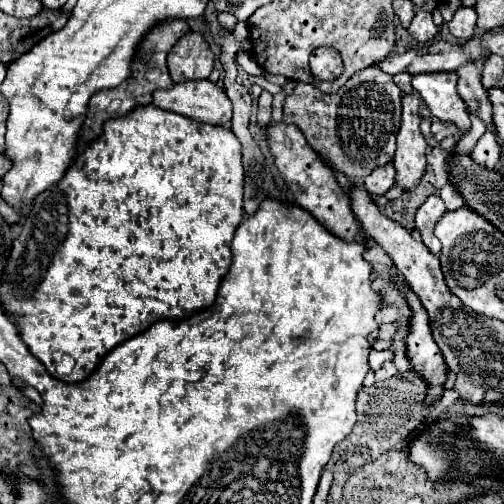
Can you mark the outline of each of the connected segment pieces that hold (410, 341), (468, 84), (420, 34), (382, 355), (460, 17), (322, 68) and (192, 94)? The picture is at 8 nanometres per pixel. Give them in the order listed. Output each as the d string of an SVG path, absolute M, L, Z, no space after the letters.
M400 283L400 287L404 289L408 305L414 311L412 325L410 325L410 335L406 337L408 357L412 361L412 369L422 373L424 379L430 383L430 391L428 391L426 401L432 403L438 395L442 395L444 381L446 381L446 363L444 363L440 347L432 339L428 313L424 311L420 299L406 285Z
M474 63L456 69L456 73L458 73L458 95L464 99L470 113L482 119L484 125L490 127L492 133L496 133L496 125L492 121L492 103L482 87L482 73L476 69Z
M418 9L412 23L410 23L410 27L408 27L408 33L420 43L430 41L438 33L438 27L436 27L436 23L432 19L432 13Z
M388 349L388 351L372 351L372 353L370 353L370 365L372 365L372 371L380 369L382 363L388 361L388 359L392 359L392 357L394 357L394 353L390 349Z
M460 7L448 23L450 33L458 39L470 39L476 33L476 11L472 7Z
M320 47L310 55L309 65L312 75L320 81L334 81L342 75L344 63L336 49Z
M192 79L174 83L172 89L156 89L152 103L160 109L212 125L226 125L232 119L232 101L226 91L210 79Z

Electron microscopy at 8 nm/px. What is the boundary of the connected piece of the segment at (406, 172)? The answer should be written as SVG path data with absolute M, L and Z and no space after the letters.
M410 93L410 95L402 95L402 125L400 125L400 131L396 135L398 139L398 149L396 149L396 155L394 155L394 165L396 165L396 183L402 185L402 189L412 189L424 175L424 169L426 169L426 139L420 131L420 121L422 121L422 115L420 115L420 95L416 93Z

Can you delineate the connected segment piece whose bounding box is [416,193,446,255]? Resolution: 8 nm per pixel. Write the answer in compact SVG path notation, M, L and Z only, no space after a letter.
M432 193L424 203L422 207L416 211L416 227L422 235L422 241L424 245L434 253L438 255L440 253L440 241L436 239L434 235L434 225L436 221L444 215L446 207L444 207L444 201L440 199L438 193Z

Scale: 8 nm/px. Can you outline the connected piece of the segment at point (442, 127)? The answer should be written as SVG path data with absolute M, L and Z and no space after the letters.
M434 121L432 123L432 133L436 137L436 141L442 141L444 137L450 137L450 135L460 135L460 131L456 131L456 127L452 127L452 123L444 123L444 121Z

